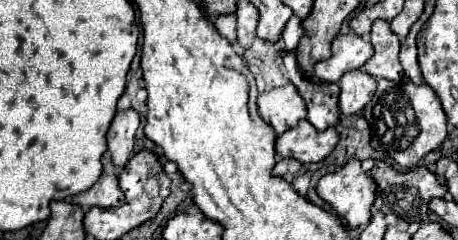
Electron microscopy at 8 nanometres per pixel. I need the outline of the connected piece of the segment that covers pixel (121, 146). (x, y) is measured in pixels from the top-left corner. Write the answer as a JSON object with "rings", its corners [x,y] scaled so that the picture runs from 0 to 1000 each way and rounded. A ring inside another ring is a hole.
{"rings":[[[295,454],[260,463],[234,546],[234,629],[255,696],[273,696],[290,604],[295,546],[303,529],[303,471]]]}

